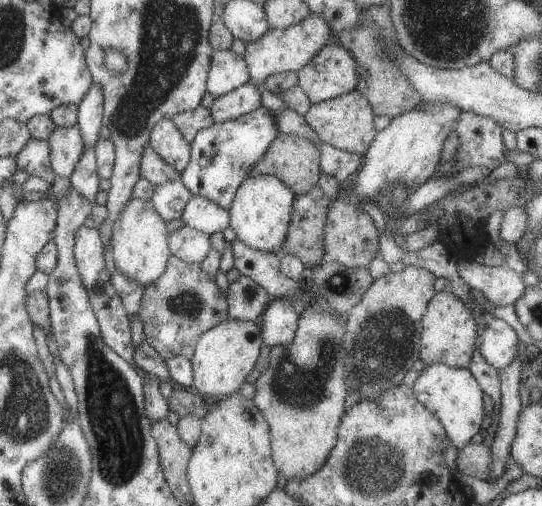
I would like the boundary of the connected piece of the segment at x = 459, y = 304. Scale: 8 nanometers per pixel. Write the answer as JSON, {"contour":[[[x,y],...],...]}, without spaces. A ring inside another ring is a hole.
{"contour":[[[450,290],[435,292],[434,296],[428,301],[426,312],[421,320],[421,335],[419,340],[419,359],[424,364],[444,363],[449,367],[468,369],[468,363],[471,360],[472,352],[477,344],[476,326],[472,319],[471,310],[456,295],[452,295]]]}

